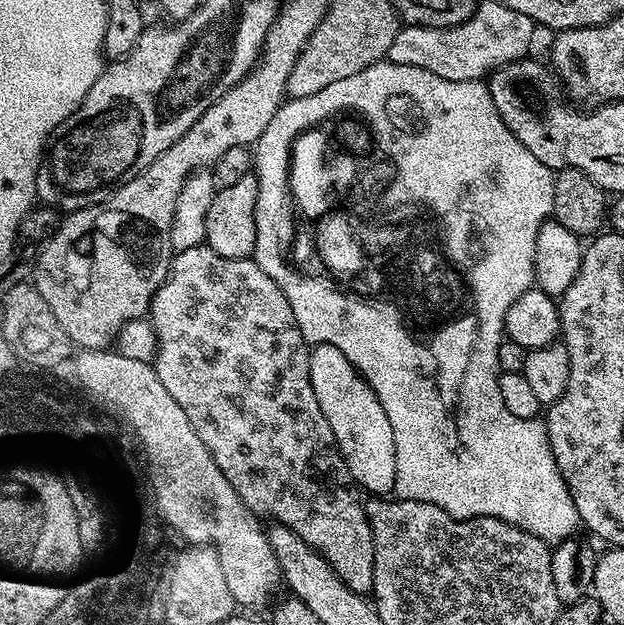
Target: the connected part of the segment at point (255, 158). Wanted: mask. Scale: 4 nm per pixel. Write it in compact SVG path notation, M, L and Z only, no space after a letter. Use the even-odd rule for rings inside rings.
M388 58L378 60L366 69L360 70L358 74L349 75L348 78L343 78L340 82L335 82L332 86L325 87L324 90L321 90L318 94L312 94L311 97L296 97L294 99L287 98L283 100L280 110L276 110L276 114L272 116L272 122L268 122L268 126L264 129L264 134L260 134L258 141L252 145L252 174L258 183L258 189L256 190L256 242L254 243L254 255L252 257L254 264L260 266L260 270L264 270L264 274L268 274L268 278L272 278L272 282L276 282L276 286L280 286L280 290L284 290L284 298L288 298L288 306L292 306L292 314L296 318L296 326L300 330L300 334L306 340L307 345L327 344L328 346L336 346L336 350L340 350L340 354L344 354L344 358L348 358L348 362L352 362L354 369L366 379L370 386L372 386L376 398L380 398L380 406L384 406L384 414L388 414L388 422L392 422L392 438L396 438L396 482L394 483L393 495L400 500L419 500L420 502L435 504L436 506L443 508L448 514L455 516L458 520L470 520L474 516L491 516L492 518L500 518L504 522L508 522L512 526L516 526L528 534L536 534L536 538L540 538L547 542L561 542L563 540L571 539L571 537L577 533L574 531L579 531L580 528L578 511L572 502L572 494L568 490L568 486L564 482L564 478L556 466L556 458L550 449L545 423L538 418L532 420L529 420L528 418L516 418L516 414L512 414L512 410L508 410L508 406L504 406L504 398L500 398L500 382L498 381L500 375L500 369L498 367L498 351L500 350L506 331L506 311L508 310L508 306L512 306L512 302L516 302L516 298L520 298L520 294L524 294L535 283L534 255L536 254L536 238L538 237L538 232L542 229L543 224L546 223L548 217L554 211L554 178L556 172L555 169L544 166L544 162L540 162L540 158L536 158L536 154L532 154L532 150L528 150L528 146L524 146L524 142L520 142L520 138L516 138L516 134L512 134L512 130L508 130L508 126L504 126L504 122L500 118L500 110L496 110L496 102L492 100L492 94L490 93L489 87L487 87L482 80L452 82L452 78L440 78L440 74L432 74L432 70L420 70L420 66L400 66ZM341 112L355 112L356 115L363 116L363 118L358 118L361 118L364 121L365 127L369 128L373 147L375 149L378 147L379 150L394 163L394 168L398 171L398 176L392 177L391 180L386 176L381 177L379 175L377 177L376 183L381 191L379 191L375 200L370 198L354 198L352 204L340 204L340 202L338 202L336 210L323 212L317 217L314 225L314 245L310 251L310 261L308 264L310 268L318 268L319 273L314 272L309 276L308 273L304 272L306 270L295 266L292 263L291 257L288 255L291 251L290 239L292 238L292 220L302 220L302 216L316 216L316 214L308 214L306 210L302 210L302 202L300 202L300 200L290 197L291 148L294 144L294 140L300 138L305 132L325 125L325 120L330 120L333 116L340 115ZM418 204L430 204L430 206L424 206L424 210L422 210L422 206L420 206L420 208L416 210L416 212L422 214L422 216L418 216L416 222L414 222L414 220L410 222L410 230L388 230L388 248L372 248L372 252L358 252L358 250L356 250L356 242L353 242L354 236L352 236L352 226L360 226L360 224L364 222L364 220L360 220L360 218L402 216L402 206L418 206ZM342 268L344 271L350 272L346 276L346 288L340 281L334 280L334 276L341 274Z

